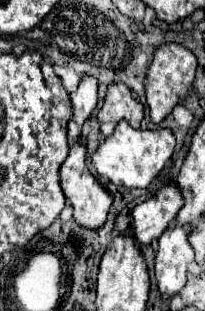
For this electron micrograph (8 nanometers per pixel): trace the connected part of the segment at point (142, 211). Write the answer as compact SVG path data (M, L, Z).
M175 184L163 186L155 196L133 208L131 230L141 246L149 246L151 240L159 238L167 226L175 220L183 206L183 196Z

